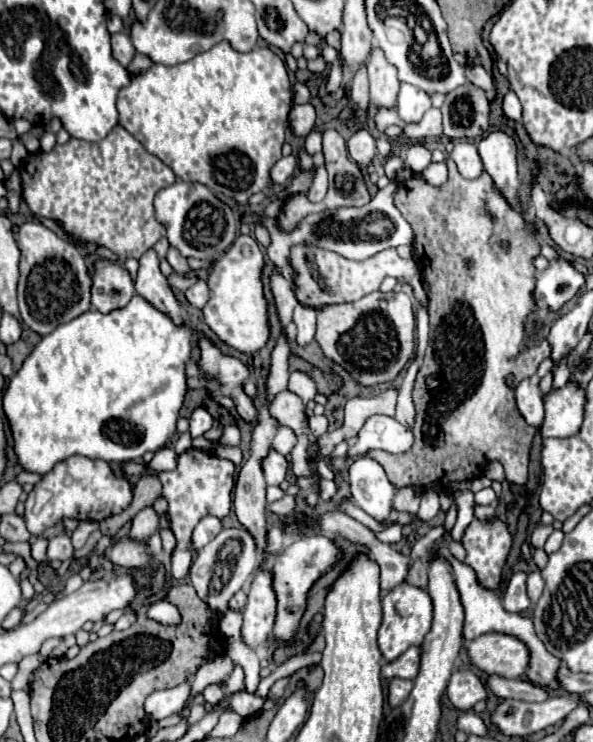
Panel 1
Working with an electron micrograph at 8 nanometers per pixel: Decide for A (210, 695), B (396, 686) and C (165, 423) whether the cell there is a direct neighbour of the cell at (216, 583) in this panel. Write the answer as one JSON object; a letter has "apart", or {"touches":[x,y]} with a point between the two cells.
{"A":"apart","B":"apart","C":"apart"}

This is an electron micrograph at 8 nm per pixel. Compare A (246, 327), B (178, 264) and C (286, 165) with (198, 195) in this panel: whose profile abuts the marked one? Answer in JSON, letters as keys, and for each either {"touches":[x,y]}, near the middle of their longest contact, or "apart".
{"A":{"touches":[226,249]},"B":{"touches":[179,251]},"C":"apart"}

